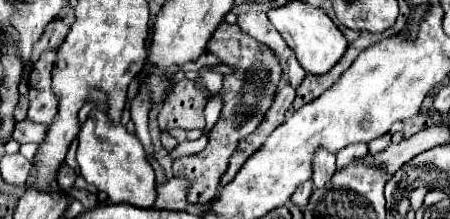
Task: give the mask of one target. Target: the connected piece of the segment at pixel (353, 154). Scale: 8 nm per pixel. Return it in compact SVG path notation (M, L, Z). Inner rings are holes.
M356 143L356 145L350 145L350 147L344 147L342 151L338 151L338 155L336 155L336 159L338 159L338 169L342 169L342 167L346 167L346 165L350 165L350 163L356 163L358 159L362 159L362 157L366 157L368 155L368 147L366 147L366 143Z

